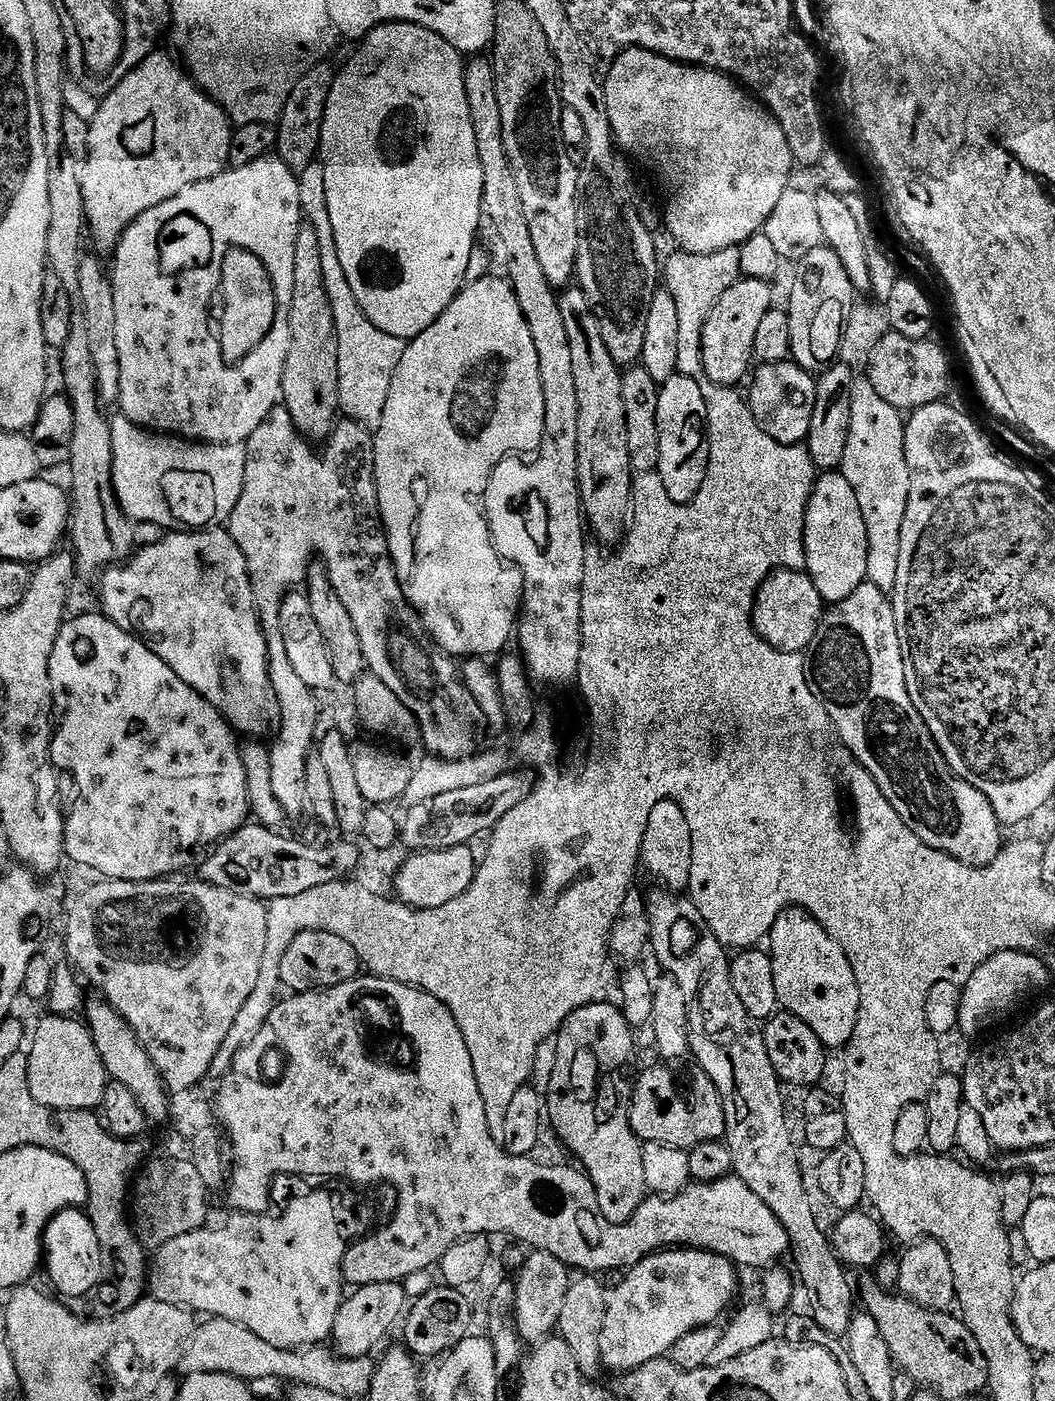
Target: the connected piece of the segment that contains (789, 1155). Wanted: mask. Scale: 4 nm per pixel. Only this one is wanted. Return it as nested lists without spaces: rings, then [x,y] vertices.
[[[658,890],[660,892],[652,892],[646,896],[647,914],[649,922],[649,941],[650,948],[653,952],[656,951],[656,960],[664,967],[663,971],[676,980],[678,986],[681,987],[683,997],[686,998],[686,1010],[689,1011],[689,1036],[688,1046],[691,1055],[696,1055],[699,1071],[704,1072],[710,1078],[710,1082],[714,1082],[714,1086],[718,1090],[718,1094],[722,1098],[722,1123],[724,1125],[724,1136],[726,1137],[726,1147],[732,1155],[732,1172],[742,1182],[746,1182],[746,1186],[750,1190],[754,1190],[754,1194],[758,1194],[758,1198],[762,1198],[762,1202],[766,1202],[766,1206],[770,1206],[770,1210],[778,1218],[778,1222],[782,1222],[782,1226],[788,1235],[788,1243],[790,1245],[791,1259],[796,1259],[796,1268],[794,1267],[795,1275],[798,1277],[798,1284],[804,1287],[804,1296],[808,1299],[807,1311],[812,1316],[814,1322],[818,1324],[825,1332],[828,1338],[840,1336],[847,1337],[848,1327],[854,1315],[854,1307],[852,1308],[852,1296],[854,1300],[854,1284],[848,1281],[849,1273],[846,1271],[845,1265],[839,1263],[830,1251],[830,1240],[820,1229],[820,1224],[816,1221],[816,1212],[812,1209],[812,1200],[808,1197],[808,1188],[804,1185],[804,1176],[800,1173],[800,1156],[796,1153],[796,1144],[792,1141],[792,1132],[788,1129],[788,1120],[784,1117],[784,1096],[780,1093],[782,1083],[779,1077],[776,1076],[773,1066],[770,1064],[770,1058],[766,1052],[766,1046],[763,1042],[763,1031],[752,1021],[746,1014],[746,1006],[742,1006],[742,1001],[738,998],[738,994],[734,994],[734,986],[732,985],[732,965],[730,963],[729,953],[726,951],[723,944],[718,942],[718,938],[706,926],[706,922],[702,918],[702,914],[698,914],[698,910],[693,906],[691,899],[685,898],[683,895],[672,893],[667,890]]]

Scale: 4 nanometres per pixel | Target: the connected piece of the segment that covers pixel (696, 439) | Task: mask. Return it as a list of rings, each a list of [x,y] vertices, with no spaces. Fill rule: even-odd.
[[[677,374],[660,385],[658,398],[658,438],[660,439],[660,466],[658,474],[666,494],[676,504],[689,504],[702,490],[708,469],[708,429],[704,396],[705,385],[692,376]]]

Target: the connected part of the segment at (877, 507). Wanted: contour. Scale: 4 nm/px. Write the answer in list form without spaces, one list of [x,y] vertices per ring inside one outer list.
[[[866,378],[853,379],[850,390],[850,438],[846,442],[846,458],[842,471],[846,482],[858,494],[862,518],[868,531],[867,583],[890,594],[898,582],[898,554],[902,546],[902,522],[906,518],[906,502],[910,494],[910,466],[906,466],[904,426],[901,409],[890,406]]]

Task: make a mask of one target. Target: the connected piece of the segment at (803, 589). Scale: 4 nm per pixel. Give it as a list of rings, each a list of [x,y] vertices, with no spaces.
[[[777,570],[771,576],[764,579],[764,585],[756,591],[756,605],[752,611],[752,624],[765,642],[771,648],[777,648],[780,652],[799,652],[811,649],[814,638],[818,634],[818,626],[822,623],[826,605],[818,594],[814,582],[808,576],[807,571],[790,572]]]

